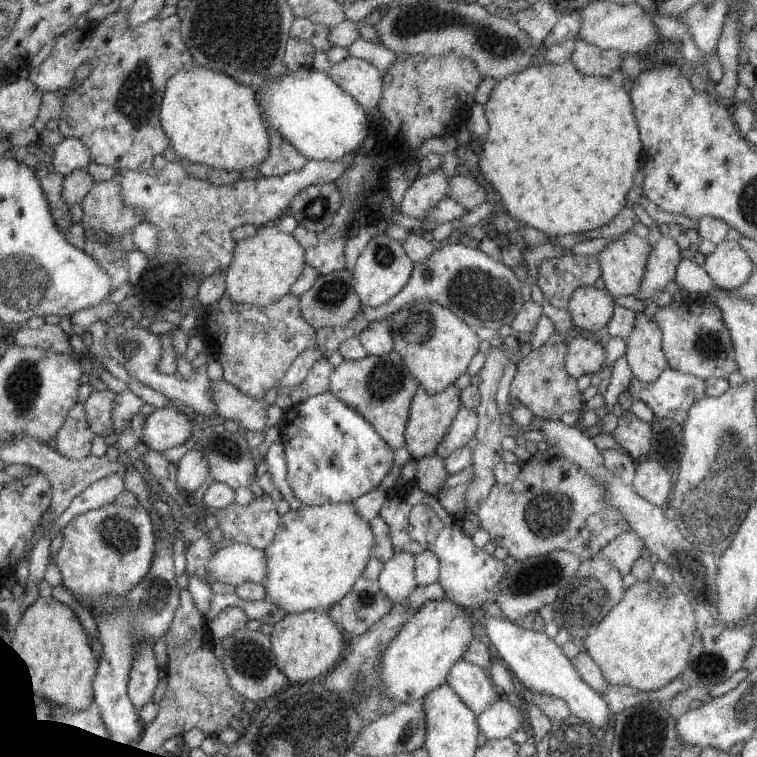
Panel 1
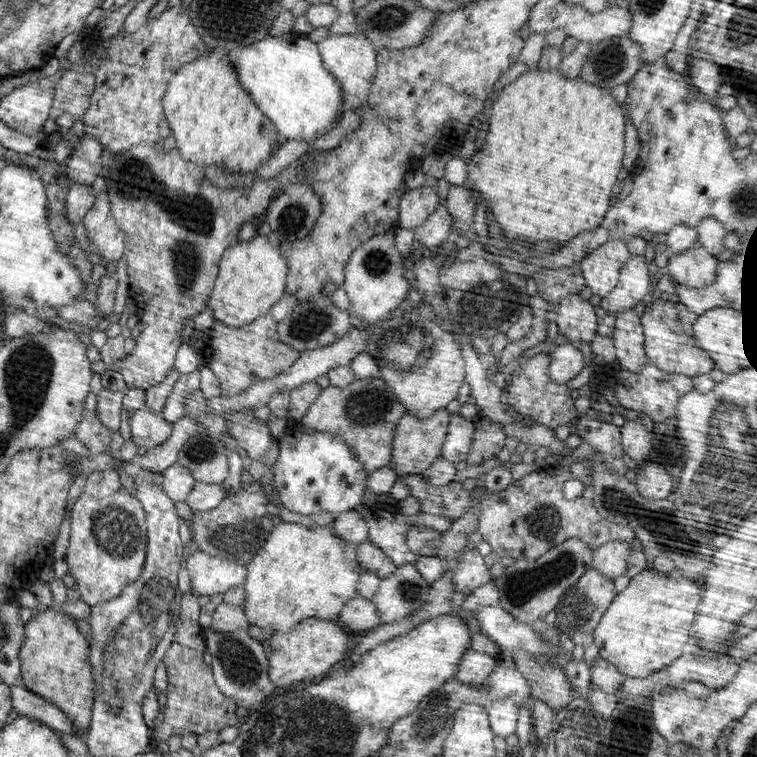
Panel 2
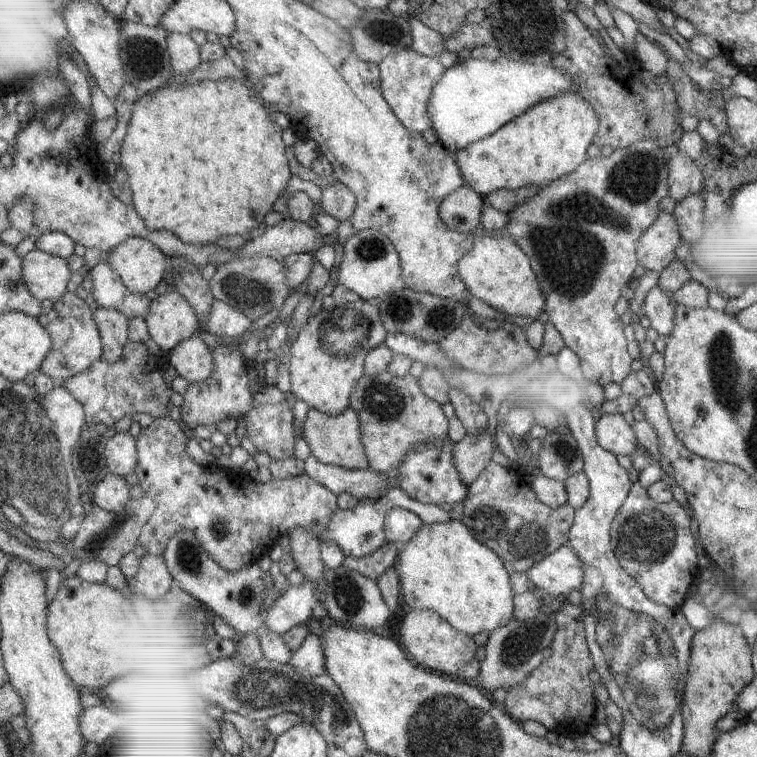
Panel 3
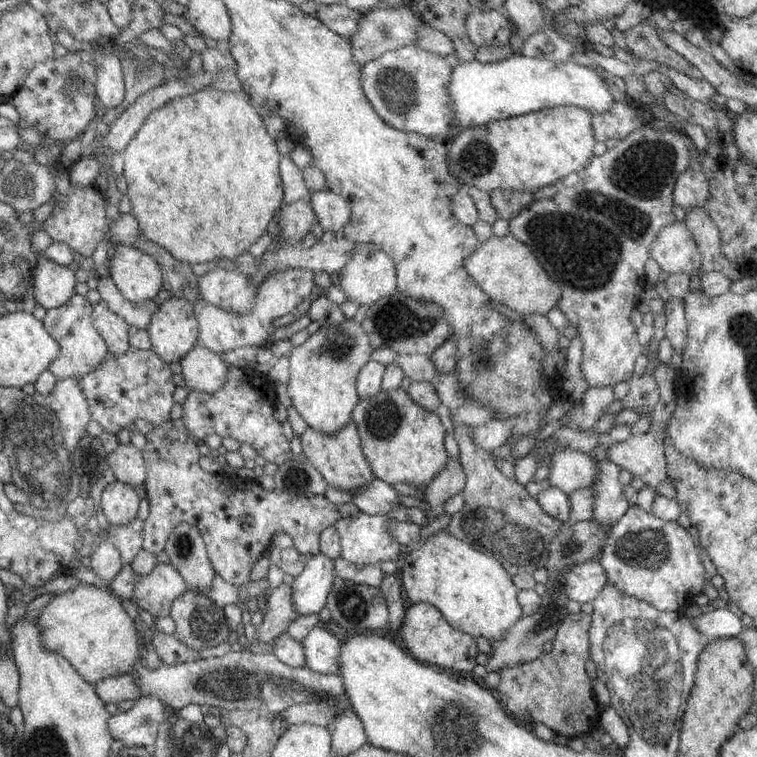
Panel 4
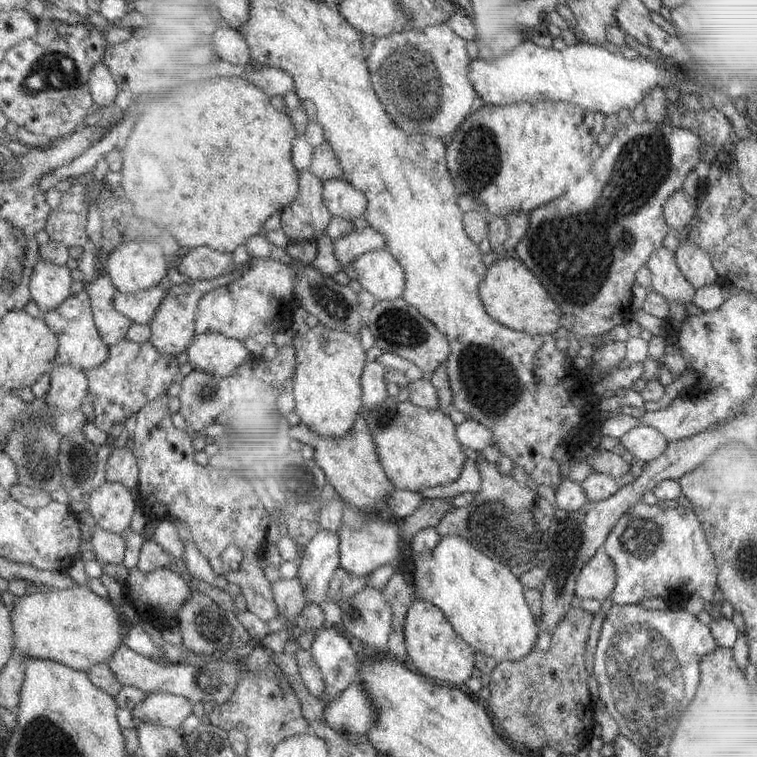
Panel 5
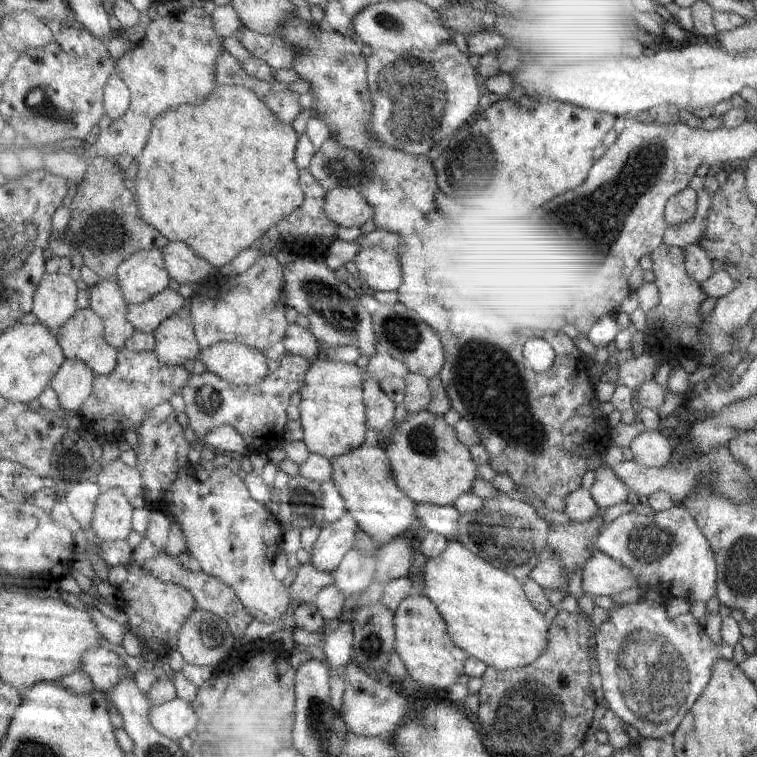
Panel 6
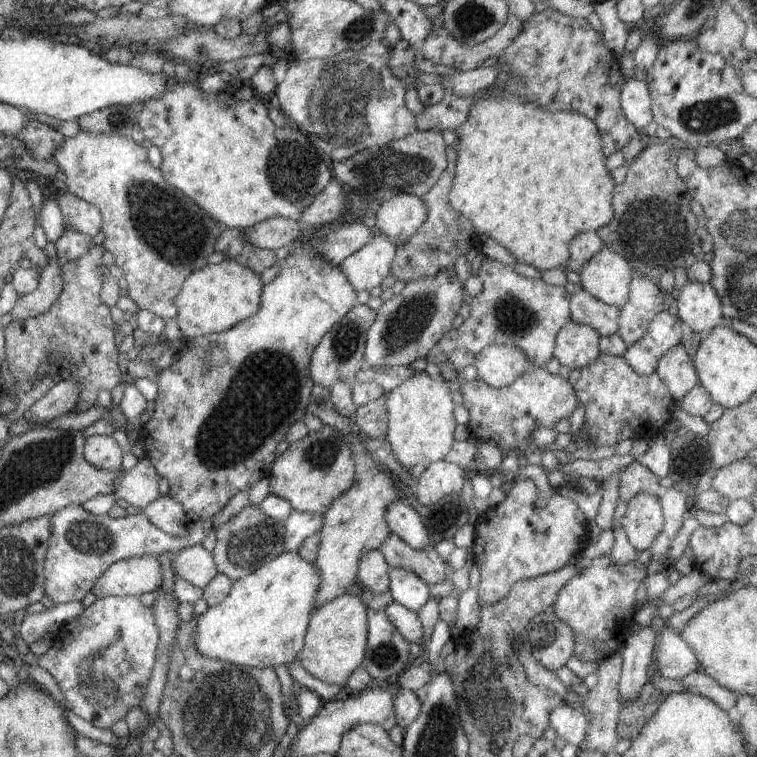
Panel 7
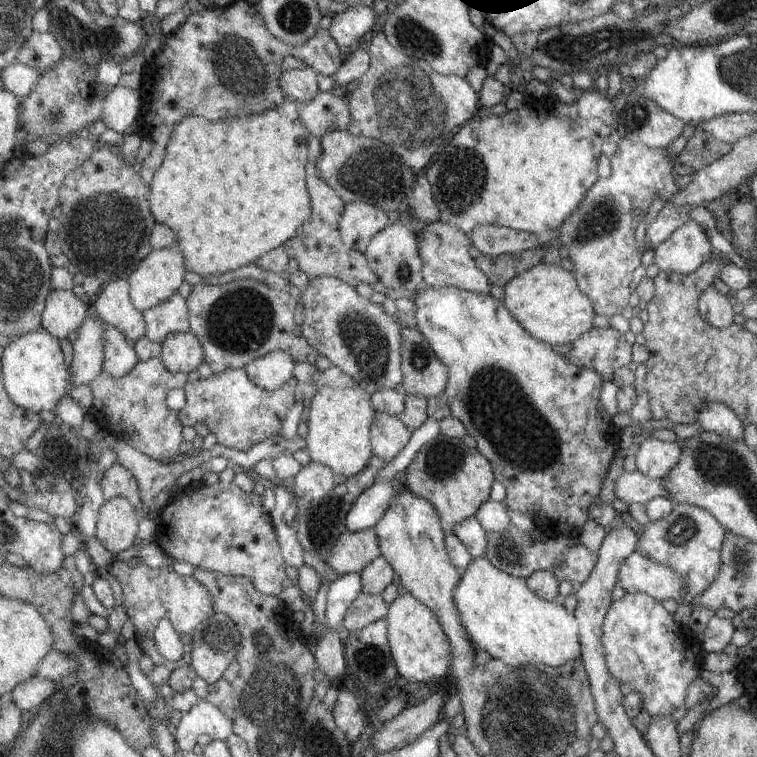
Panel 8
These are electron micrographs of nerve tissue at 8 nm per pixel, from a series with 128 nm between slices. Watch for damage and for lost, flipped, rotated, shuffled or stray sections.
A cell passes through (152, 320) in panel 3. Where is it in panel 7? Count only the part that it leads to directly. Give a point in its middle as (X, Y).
(577, 345)

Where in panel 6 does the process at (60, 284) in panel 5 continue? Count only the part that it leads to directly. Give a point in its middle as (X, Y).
(55, 300)

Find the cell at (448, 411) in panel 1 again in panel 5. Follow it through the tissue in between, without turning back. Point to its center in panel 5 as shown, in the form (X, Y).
(351, 464)

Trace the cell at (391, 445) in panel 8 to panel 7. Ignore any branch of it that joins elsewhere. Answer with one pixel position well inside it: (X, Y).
(371, 420)

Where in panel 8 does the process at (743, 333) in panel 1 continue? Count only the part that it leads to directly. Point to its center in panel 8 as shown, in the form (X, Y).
(34, 368)

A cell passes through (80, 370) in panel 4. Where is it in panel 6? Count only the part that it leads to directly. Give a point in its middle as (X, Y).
(81, 337)

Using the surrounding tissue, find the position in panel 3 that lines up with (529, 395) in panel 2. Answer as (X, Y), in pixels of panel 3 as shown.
(224, 388)

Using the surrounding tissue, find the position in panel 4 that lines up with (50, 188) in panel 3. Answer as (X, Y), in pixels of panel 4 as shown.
(51, 192)

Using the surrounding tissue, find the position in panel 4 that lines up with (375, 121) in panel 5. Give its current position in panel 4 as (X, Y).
(365, 134)

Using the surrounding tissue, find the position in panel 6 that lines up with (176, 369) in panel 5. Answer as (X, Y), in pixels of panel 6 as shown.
(178, 377)

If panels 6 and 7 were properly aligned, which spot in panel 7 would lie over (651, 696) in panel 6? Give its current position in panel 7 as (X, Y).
(105, 696)

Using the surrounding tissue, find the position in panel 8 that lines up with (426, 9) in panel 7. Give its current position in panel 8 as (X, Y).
(330, 9)

